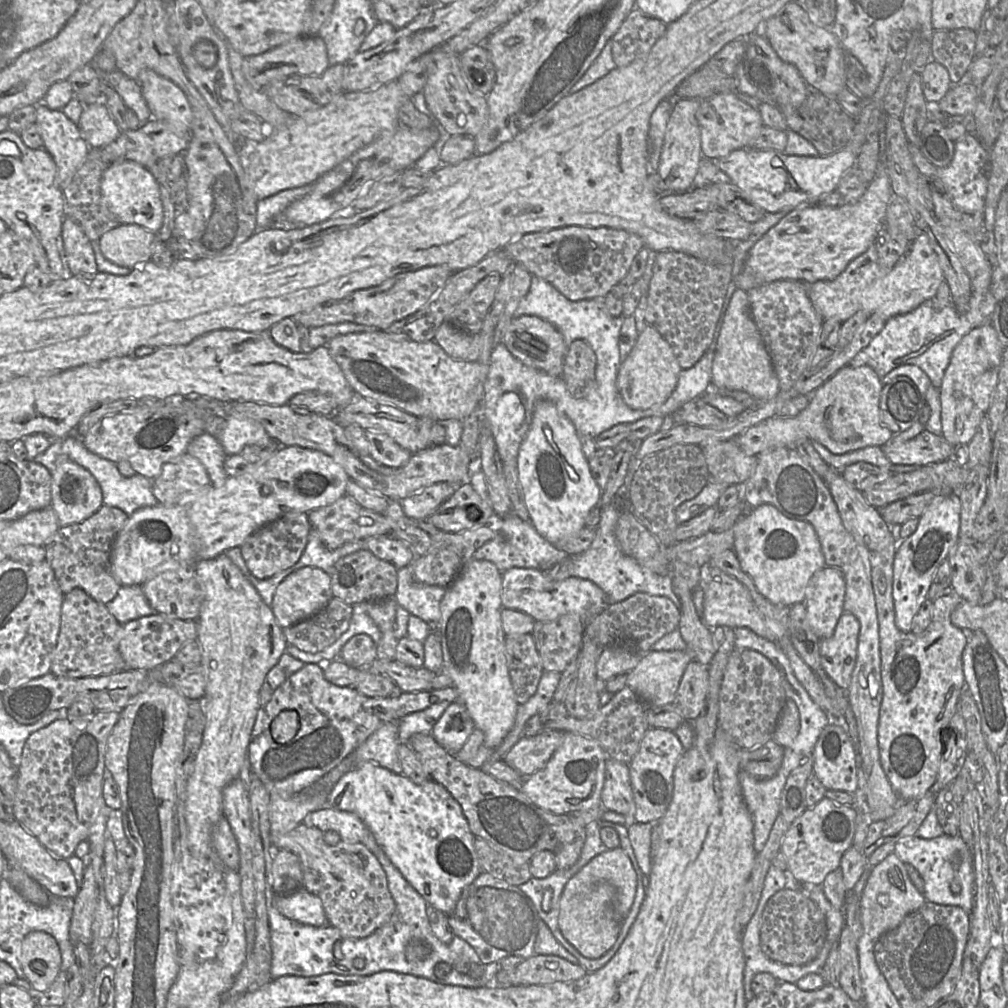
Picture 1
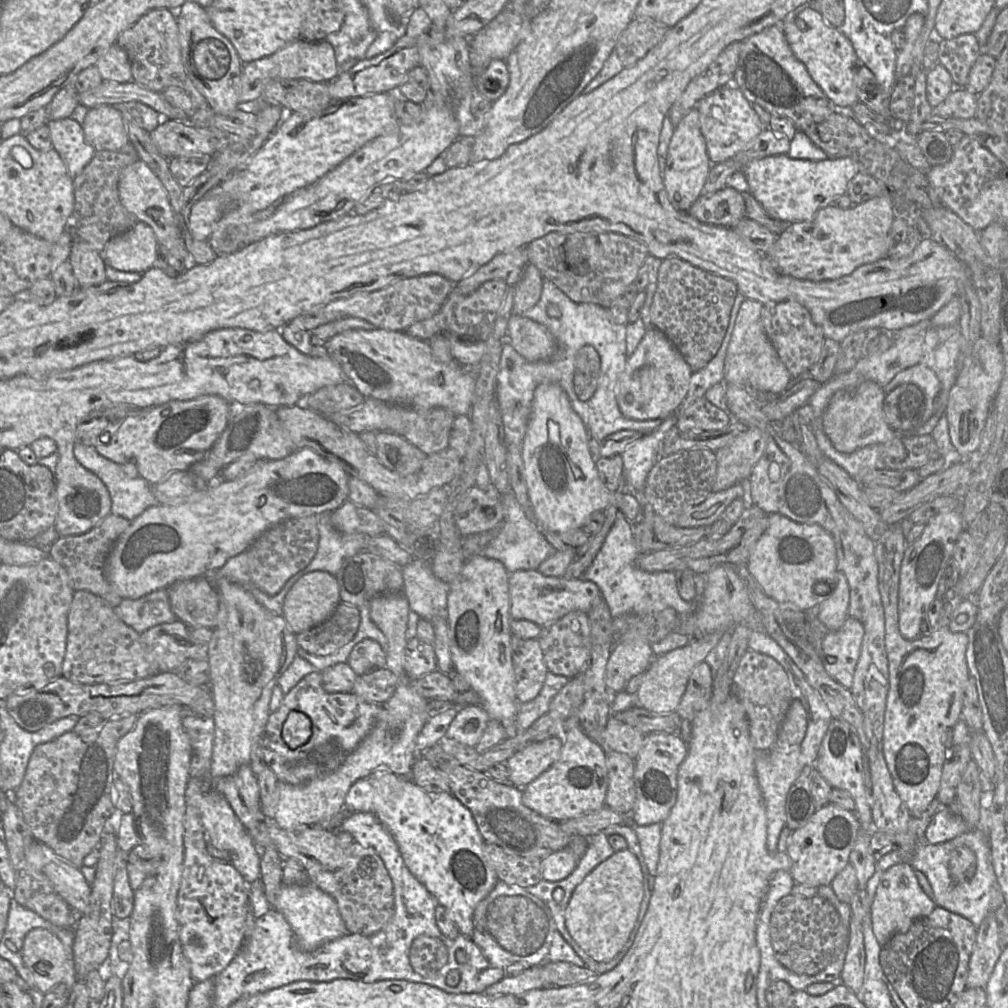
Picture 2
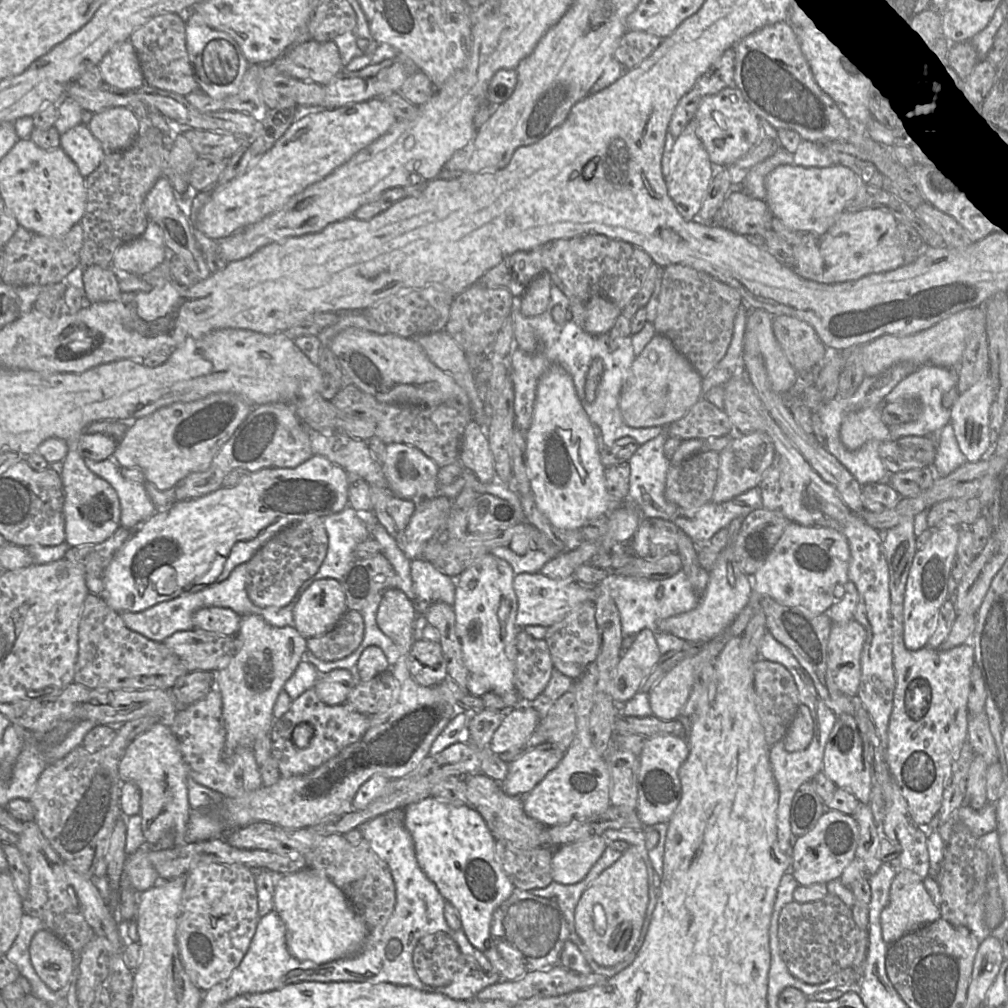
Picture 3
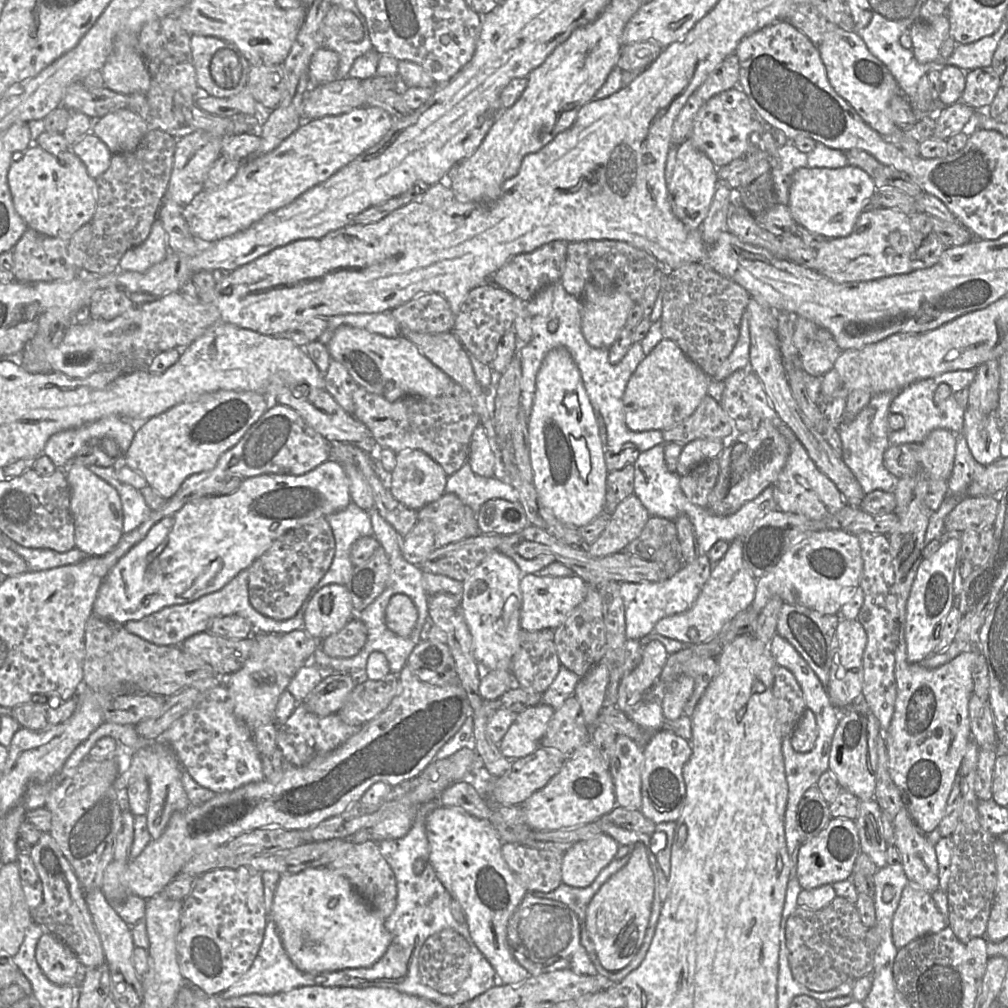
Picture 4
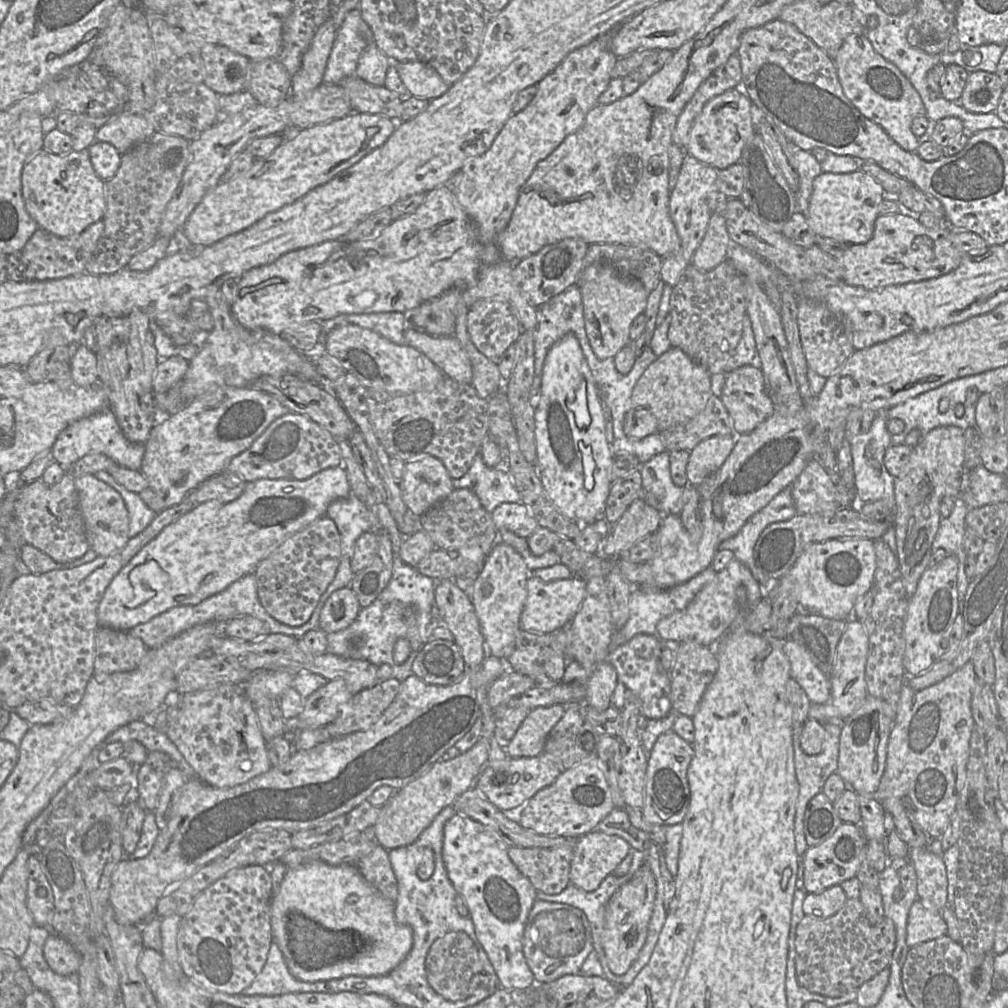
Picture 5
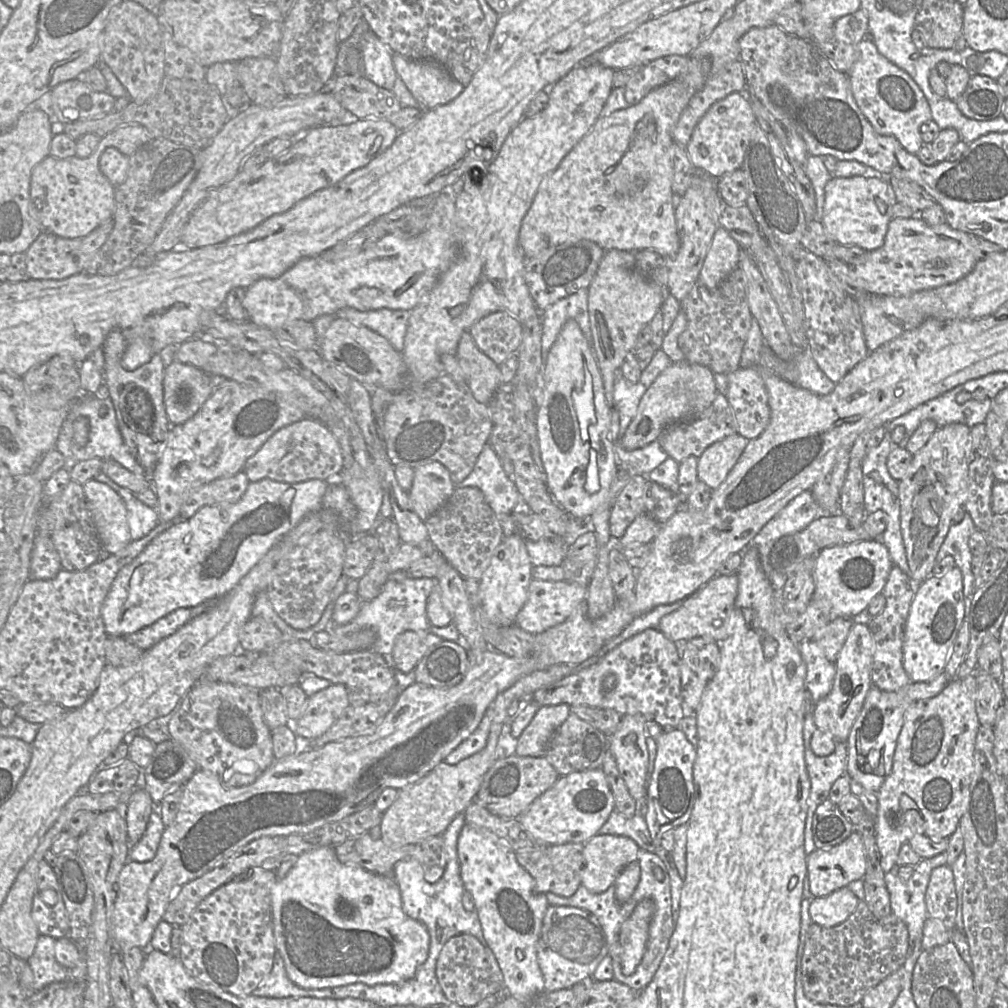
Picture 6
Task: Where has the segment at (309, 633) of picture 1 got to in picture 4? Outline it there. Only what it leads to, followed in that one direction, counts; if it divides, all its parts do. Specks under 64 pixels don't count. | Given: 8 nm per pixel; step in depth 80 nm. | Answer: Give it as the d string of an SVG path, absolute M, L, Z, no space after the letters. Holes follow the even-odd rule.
M354 616L339 632L320 641L319 647L333 658L348 658L360 652L367 641L367 627Z

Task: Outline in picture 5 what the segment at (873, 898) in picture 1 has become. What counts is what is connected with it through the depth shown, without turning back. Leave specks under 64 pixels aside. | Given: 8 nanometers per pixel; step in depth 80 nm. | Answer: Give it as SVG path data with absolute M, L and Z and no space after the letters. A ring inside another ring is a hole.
M916 900L908 914L906 944L913 947L947 934L947 926L940 912L934 911Z

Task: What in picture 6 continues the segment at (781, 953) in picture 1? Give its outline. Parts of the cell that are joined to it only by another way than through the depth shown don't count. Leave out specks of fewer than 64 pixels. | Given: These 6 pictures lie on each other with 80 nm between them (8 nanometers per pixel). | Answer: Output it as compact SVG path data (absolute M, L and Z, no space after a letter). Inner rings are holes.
M859 901L855 911L844 922L829 928L814 922L809 926L800 963L803 991L808 999L819 1004L856 1005L871 988L903 966L909 946L909 932L903 921L893 914L877 918L864 901Z

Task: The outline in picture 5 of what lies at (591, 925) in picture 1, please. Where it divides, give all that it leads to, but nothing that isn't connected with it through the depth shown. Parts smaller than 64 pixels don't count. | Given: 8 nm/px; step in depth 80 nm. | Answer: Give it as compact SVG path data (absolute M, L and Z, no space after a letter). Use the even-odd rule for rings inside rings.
M647 864L641 865L632 878L610 898L605 909L605 925L601 935L610 970L616 975L625 974L643 948L656 898L656 881Z

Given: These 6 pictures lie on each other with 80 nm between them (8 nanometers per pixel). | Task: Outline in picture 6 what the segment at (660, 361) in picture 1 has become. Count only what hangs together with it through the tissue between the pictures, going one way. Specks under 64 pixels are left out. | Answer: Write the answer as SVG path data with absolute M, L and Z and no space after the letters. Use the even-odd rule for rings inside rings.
M687 360L671 363L641 397L636 415L622 439L622 446L627 450L635 450L658 440L666 428L702 413L717 393L713 372L707 367Z

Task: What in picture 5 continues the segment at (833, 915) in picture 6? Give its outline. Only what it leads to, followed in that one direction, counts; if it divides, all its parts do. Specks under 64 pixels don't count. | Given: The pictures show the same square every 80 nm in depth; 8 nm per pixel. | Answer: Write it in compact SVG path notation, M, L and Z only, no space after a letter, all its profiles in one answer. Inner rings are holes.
M832 886L820 894L807 893L802 904L805 915L825 919L836 914L848 897L839 886Z

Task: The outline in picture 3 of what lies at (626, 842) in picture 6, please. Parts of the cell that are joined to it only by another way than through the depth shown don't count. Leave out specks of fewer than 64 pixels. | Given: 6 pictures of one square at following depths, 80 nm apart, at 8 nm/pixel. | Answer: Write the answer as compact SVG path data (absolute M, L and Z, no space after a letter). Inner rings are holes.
M599 836L556 848L551 864L553 881L564 885L582 881L609 843Z

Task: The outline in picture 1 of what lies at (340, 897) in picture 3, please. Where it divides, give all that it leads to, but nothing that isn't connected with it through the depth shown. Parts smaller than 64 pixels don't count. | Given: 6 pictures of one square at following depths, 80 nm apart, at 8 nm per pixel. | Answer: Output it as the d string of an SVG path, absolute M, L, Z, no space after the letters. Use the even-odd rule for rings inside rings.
M305 889L276 896L275 906L295 922L315 927L329 925L321 899Z

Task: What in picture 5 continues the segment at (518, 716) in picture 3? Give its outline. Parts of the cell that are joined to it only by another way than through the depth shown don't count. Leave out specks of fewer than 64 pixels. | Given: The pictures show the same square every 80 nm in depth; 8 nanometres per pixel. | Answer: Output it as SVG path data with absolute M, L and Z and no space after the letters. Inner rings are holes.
M565 705L536 707L528 713L514 737L509 741L506 754L512 758L535 757L544 753L546 739L560 721Z

